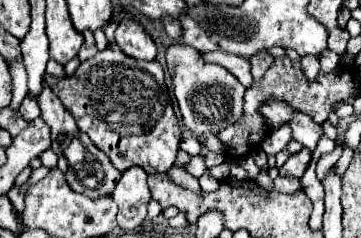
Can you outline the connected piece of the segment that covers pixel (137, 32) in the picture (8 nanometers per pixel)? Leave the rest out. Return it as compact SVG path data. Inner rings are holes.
M123 19L119 23L115 41L125 55L135 57L135 59L153 61L157 55L157 47L155 47L153 39L147 35L147 31L139 23L135 23L131 19Z

